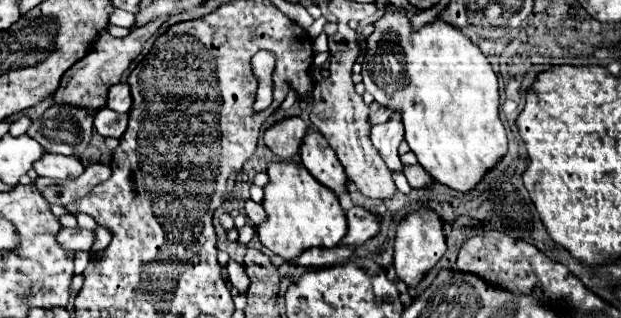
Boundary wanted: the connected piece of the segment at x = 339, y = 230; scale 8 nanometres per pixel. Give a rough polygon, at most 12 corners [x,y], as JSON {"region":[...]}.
{"region":[[272,161],[256,225],[290,261],[336,247],[346,215],[300,163]]}

